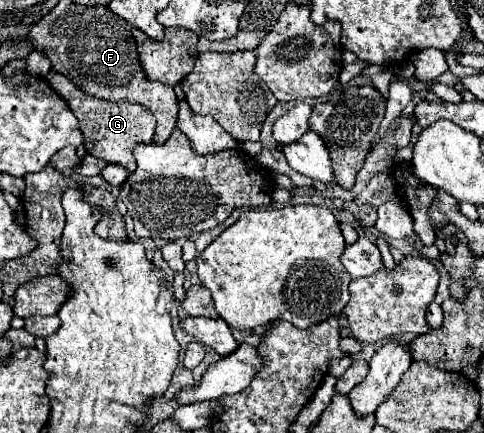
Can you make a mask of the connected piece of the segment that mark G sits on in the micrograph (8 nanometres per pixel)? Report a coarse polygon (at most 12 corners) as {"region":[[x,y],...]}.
{"region":[[60,72],[46,80],[80,120],[86,152],[132,172],[152,142],[142,104],[110,104]]}

